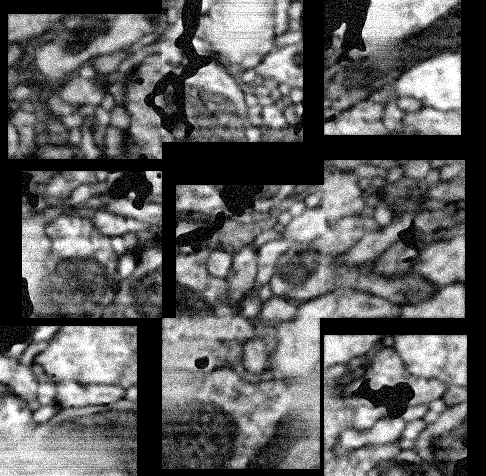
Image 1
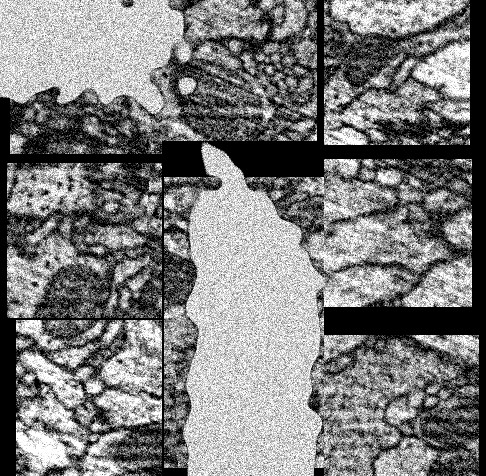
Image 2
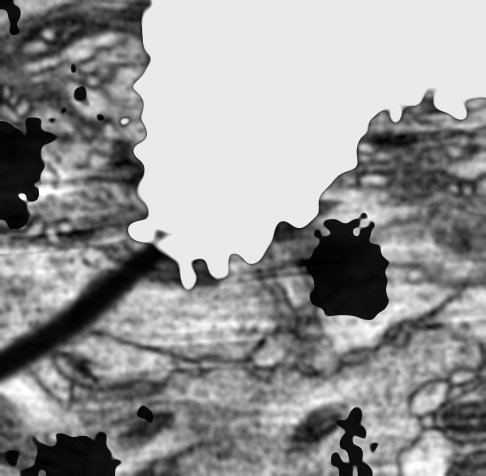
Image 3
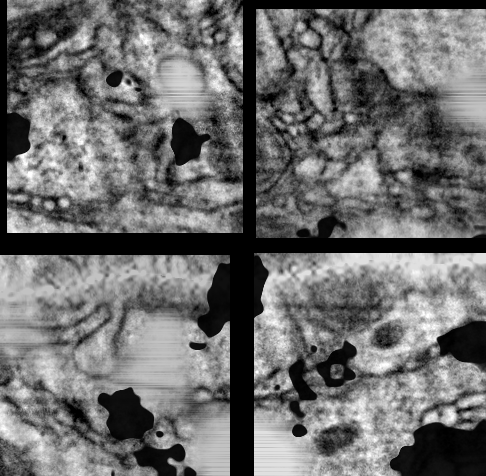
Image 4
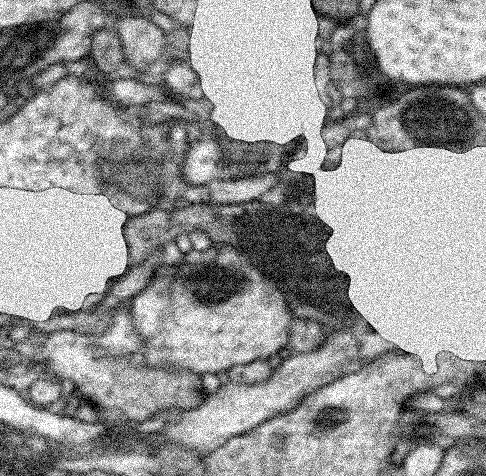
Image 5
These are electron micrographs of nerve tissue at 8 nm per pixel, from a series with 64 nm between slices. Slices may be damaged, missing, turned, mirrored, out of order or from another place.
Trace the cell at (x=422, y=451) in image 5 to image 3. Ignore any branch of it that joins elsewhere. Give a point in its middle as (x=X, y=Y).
(x=425, y=465)

